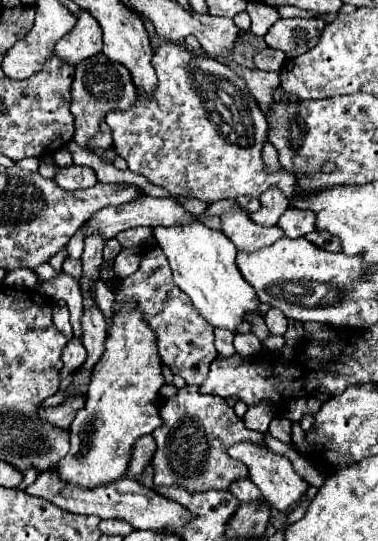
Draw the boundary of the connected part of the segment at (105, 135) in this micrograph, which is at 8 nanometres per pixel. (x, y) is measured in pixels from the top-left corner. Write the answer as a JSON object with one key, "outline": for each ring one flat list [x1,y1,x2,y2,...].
{"outline":[[102,121,100,123,100,133,96,135,96,139,90,143,90,151,96,151,96,149,108,149,108,147,112,147,112,133,108,125]]}

